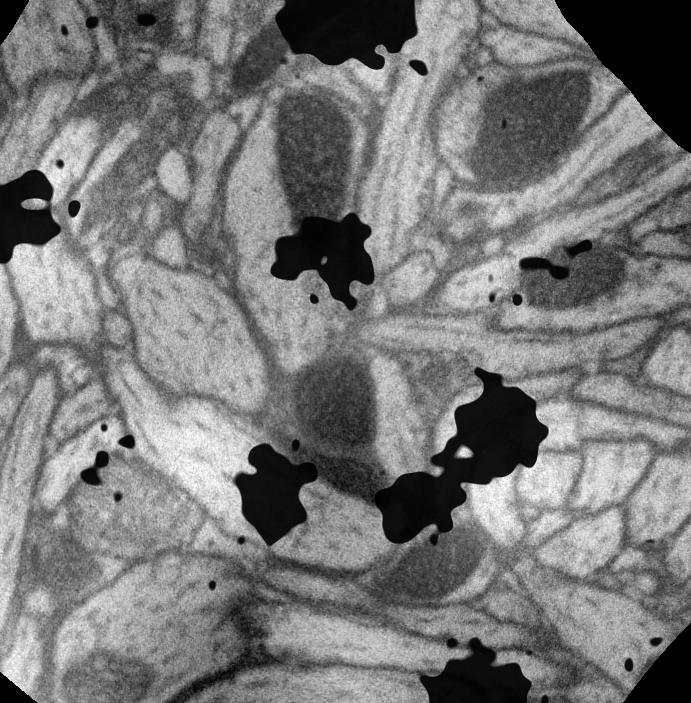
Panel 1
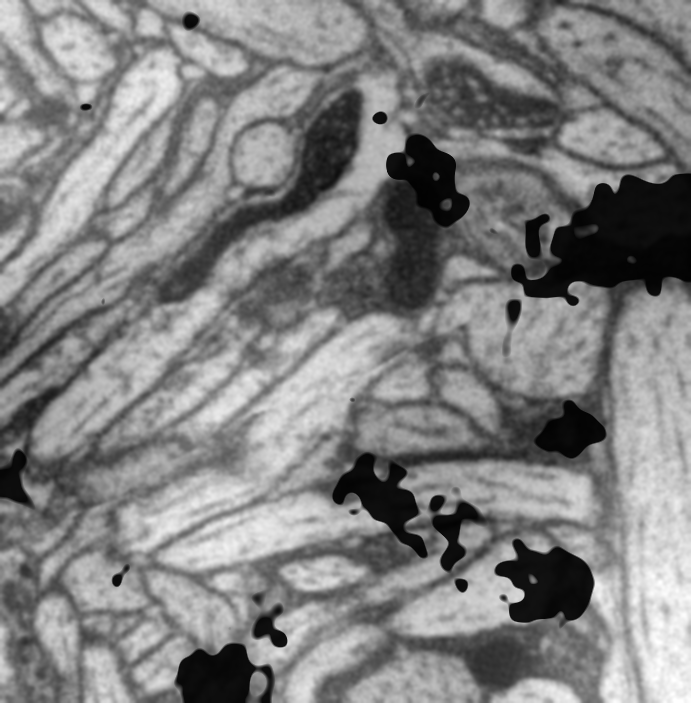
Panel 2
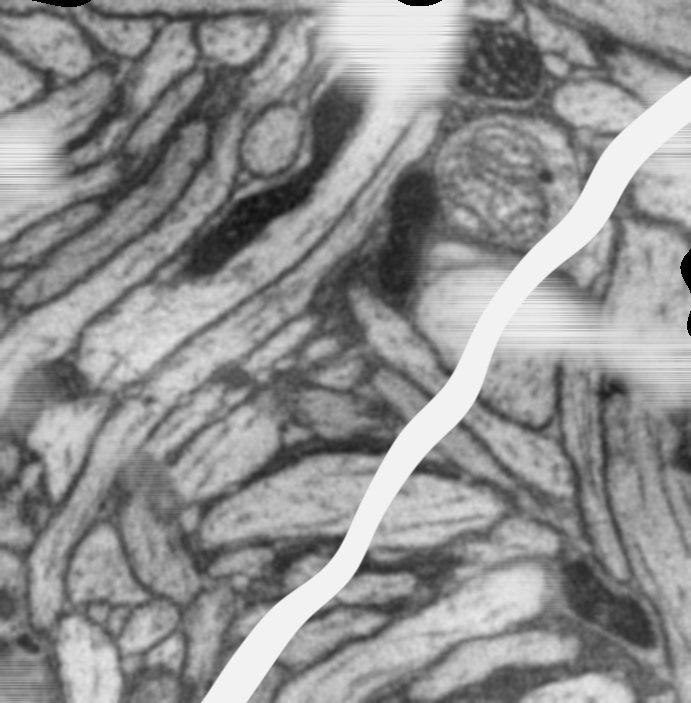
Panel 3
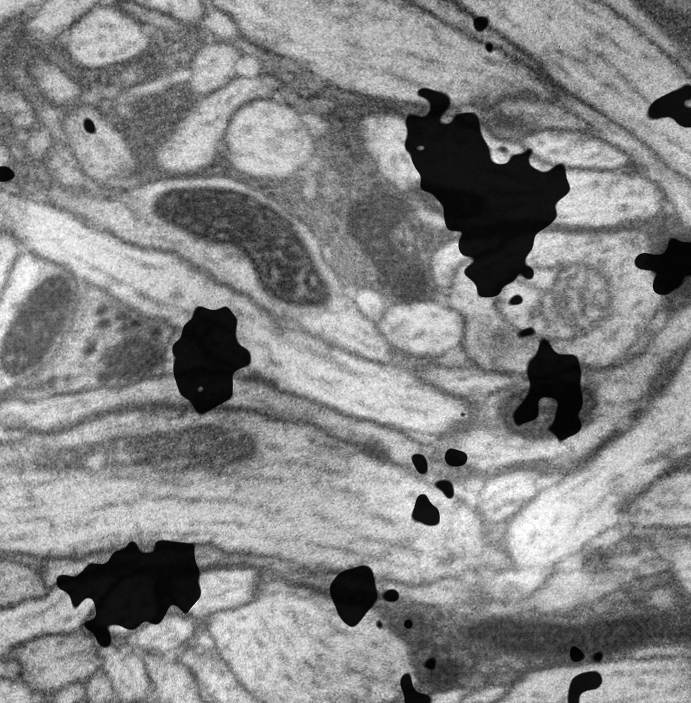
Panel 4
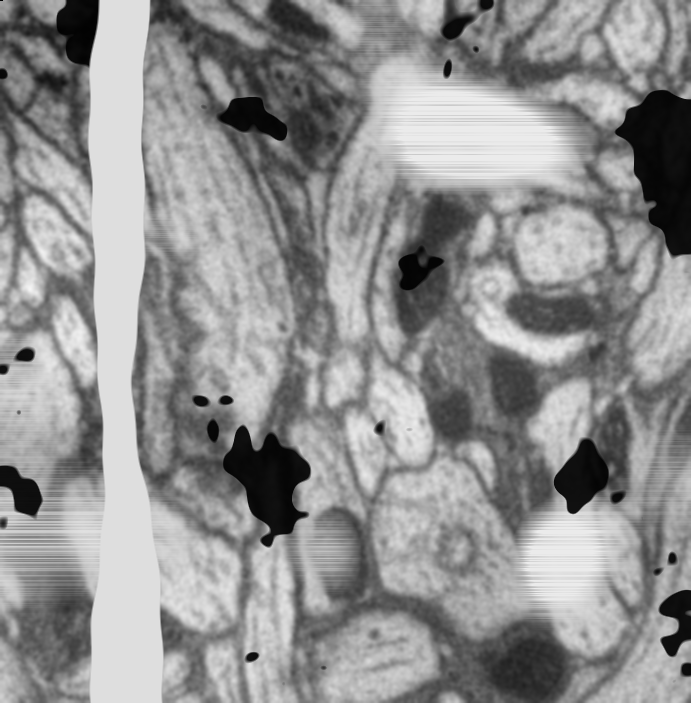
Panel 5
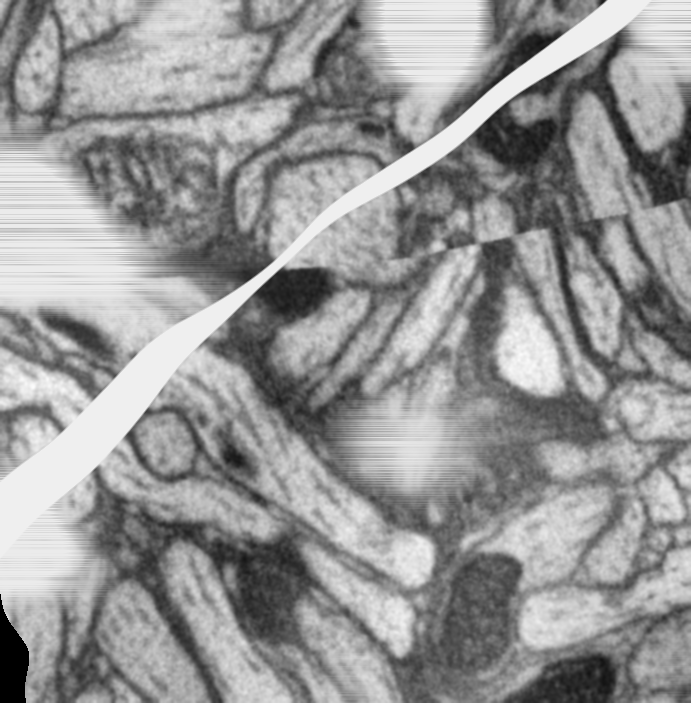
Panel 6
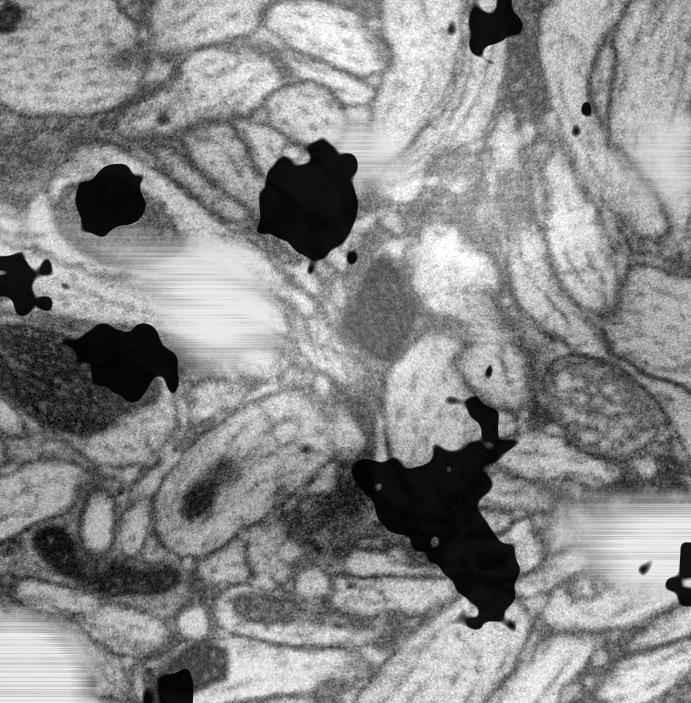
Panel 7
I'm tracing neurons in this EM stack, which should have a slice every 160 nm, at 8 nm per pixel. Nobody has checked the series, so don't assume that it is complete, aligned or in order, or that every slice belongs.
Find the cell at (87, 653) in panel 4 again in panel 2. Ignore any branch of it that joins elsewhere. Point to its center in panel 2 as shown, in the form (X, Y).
(97, 583)

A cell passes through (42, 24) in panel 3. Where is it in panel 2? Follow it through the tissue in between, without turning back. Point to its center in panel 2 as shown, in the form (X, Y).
(82, 51)

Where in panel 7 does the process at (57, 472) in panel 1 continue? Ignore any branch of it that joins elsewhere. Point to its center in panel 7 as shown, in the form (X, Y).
(533, 455)

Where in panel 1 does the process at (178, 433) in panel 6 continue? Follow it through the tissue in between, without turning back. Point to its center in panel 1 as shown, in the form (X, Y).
(546, 481)

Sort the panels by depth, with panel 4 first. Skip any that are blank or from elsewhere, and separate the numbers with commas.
4, 5, 2, 3, 6, 7, 1

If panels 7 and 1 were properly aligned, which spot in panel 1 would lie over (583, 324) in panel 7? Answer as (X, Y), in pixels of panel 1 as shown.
(198, 570)

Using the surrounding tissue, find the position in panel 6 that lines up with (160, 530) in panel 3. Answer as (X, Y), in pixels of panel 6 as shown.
(593, 509)

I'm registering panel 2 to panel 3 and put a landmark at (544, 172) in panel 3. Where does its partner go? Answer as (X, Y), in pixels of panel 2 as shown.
(553, 201)

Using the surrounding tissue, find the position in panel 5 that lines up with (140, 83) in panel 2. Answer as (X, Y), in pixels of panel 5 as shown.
(623, 86)

